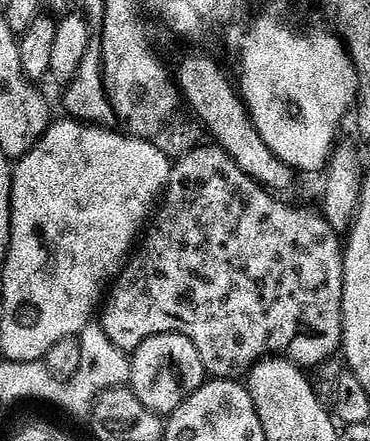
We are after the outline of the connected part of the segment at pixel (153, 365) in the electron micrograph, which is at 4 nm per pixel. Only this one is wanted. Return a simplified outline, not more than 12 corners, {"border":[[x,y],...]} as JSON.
{"border":[[151,335],[129,359],[129,390],[171,415],[203,371],[184,335]]}

